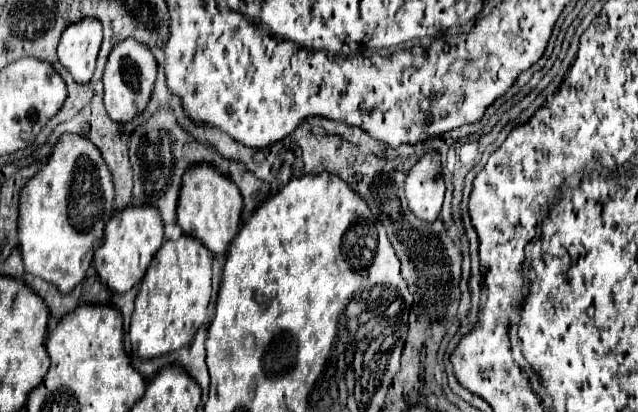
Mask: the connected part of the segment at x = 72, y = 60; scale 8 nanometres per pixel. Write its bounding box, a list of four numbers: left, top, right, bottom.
[59,18,101,84]

